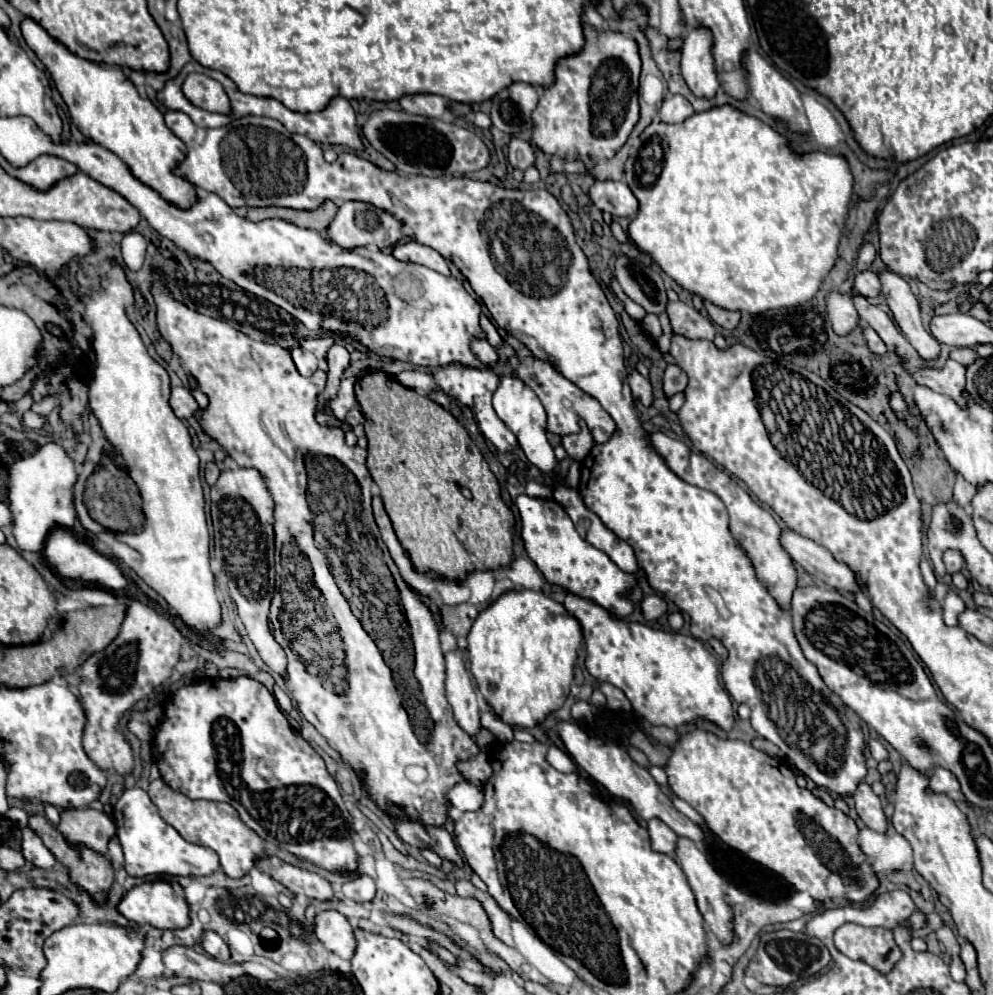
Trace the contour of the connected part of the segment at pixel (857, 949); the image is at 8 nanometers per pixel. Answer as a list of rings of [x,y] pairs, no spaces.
[[[847,923],[835,931],[835,945],[843,955],[869,963],[885,975],[901,959],[901,949],[893,941],[891,931],[881,927],[867,929]]]

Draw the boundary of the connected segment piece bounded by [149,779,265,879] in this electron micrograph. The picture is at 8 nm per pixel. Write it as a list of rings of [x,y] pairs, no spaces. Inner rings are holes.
[[[161,779],[149,785],[149,797],[157,805],[161,819],[173,825],[183,839],[211,847],[219,855],[223,871],[233,879],[241,879],[245,873],[249,873],[249,869],[253,869],[255,865],[255,857],[261,857],[265,853],[259,835],[253,833],[247,825],[243,825],[237,811],[229,803],[189,799],[183,793],[177,793],[171,787],[167,787]]]

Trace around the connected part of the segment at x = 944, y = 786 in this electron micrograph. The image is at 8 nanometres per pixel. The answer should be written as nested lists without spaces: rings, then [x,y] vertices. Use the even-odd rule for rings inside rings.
[[[943,767],[931,769],[927,791],[931,791],[931,793],[946,793],[955,802],[965,801],[960,791],[959,781],[947,769],[943,769]]]

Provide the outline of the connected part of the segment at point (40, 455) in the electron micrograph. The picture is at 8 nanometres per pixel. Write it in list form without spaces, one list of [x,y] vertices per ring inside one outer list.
[[[49,441],[37,449],[37,453],[19,459],[9,471],[9,509],[13,513],[13,535],[19,549],[43,551],[49,533],[55,527],[71,529],[75,523],[73,509],[73,485],[77,481],[75,461],[67,457],[67,451],[57,443]]]

